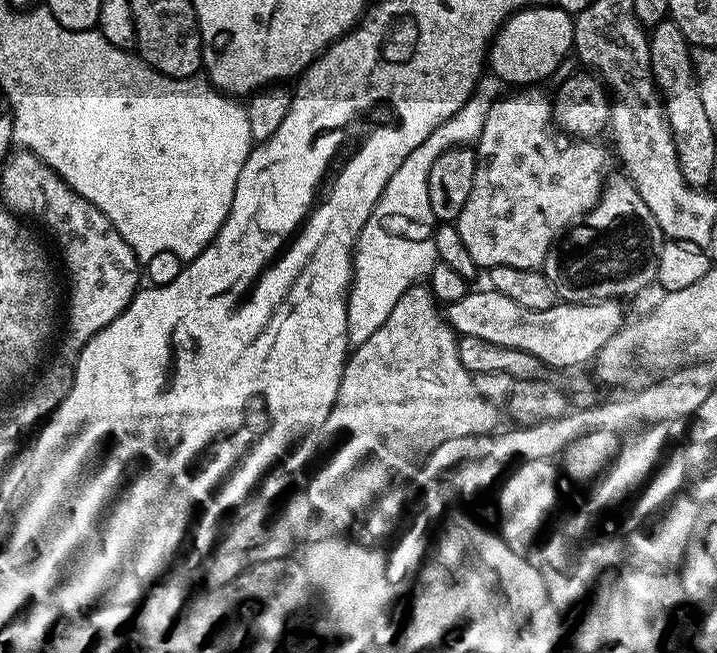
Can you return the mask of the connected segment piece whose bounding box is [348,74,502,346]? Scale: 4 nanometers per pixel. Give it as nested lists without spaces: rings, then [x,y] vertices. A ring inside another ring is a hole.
[[[491,74],[481,75],[480,81],[476,84],[476,89],[472,96],[465,101],[464,105],[456,114],[446,118],[442,126],[433,130],[428,138],[410,154],[406,154],[406,162],[394,170],[394,178],[386,182],[386,190],[378,198],[370,218],[366,218],[366,226],[362,226],[360,237],[356,239],[356,247],[352,253],[352,286],[348,289],[348,342],[355,346],[366,342],[386,318],[390,318],[390,310],[394,310],[398,298],[413,284],[421,278],[427,277],[431,268],[438,262],[436,259],[436,247],[434,246],[434,221],[430,210],[430,190],[428,189],[428,179],[430,178],[430,166],[442,154],[451,148],[475,145],[476,139],[482,134],[482,125],[486,122],[486,114],[490,114],[490,106],[502,95],[502,81],[500,77]]]

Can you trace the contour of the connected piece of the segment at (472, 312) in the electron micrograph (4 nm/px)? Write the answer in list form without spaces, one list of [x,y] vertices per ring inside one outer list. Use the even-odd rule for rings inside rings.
[[[469,290],[465,296],[458,298],[458,302],[447,305],[446,319],[460,336],[473,336],[482,338],[486,342],[495,342],[498,346],[510,346],[512,350],[526,350],[528,354],[534,354],[534,358],[540,360],[541,365],[552,368],[576,368],[579,364],[591,365],[597,354],[618,334],[618,330],[626,323],[624,308],[619,299],[589,300],[583,304],[569,304],[557,302],[546,310],[526,310],[524,306],[518,306],[506,294],[498,294],[491,290],[476,292]]]

